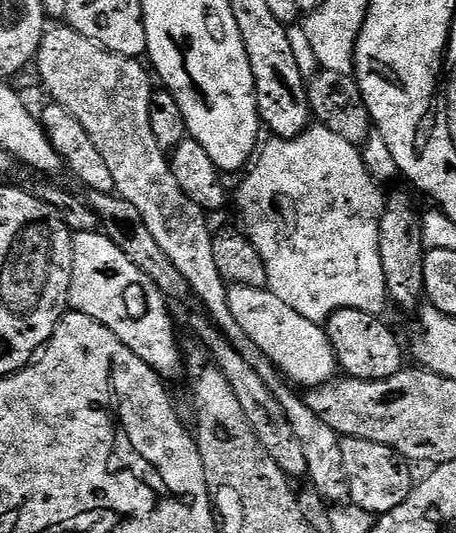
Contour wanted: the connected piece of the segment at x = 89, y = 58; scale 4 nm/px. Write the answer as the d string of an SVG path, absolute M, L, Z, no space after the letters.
M65 26L54 32L53 29L46 31L35 68L41 71L46 86L53 91L57 99L54 101L85 127L89 137L97 143L98 150L105 155L113 172L116 195L131 202L131 206L143 214L143 222L147 222L155 242L159 242L175 268L187 278L190 291L202 300L213 323L225 332L283 404L291 424L295 426L295 434L299 434L305 447L312 483L327 501L343 502L343 494L351 494L351 491L348 479L342 484L335 482L339 478L339 451L335 452L335 442L342 442L342 437L331 434L331 426L308 408L304 395L281 375L267 354L261 352L259 345L245 335L243 326L232 313L229 301L231 288L219 270L215 232L209 229L210 217L205 209L191 202L175 178L166 149L157 140L157 130L153 127L155 87L149 81L150 69L145 69L141 63L140 59L111 52L91 38L74 32L72 27Z

